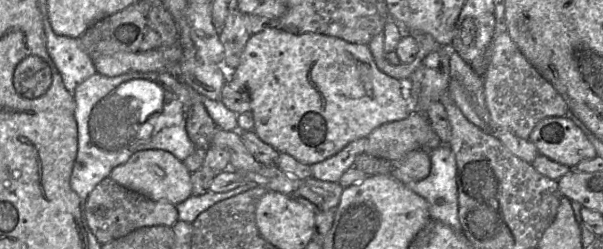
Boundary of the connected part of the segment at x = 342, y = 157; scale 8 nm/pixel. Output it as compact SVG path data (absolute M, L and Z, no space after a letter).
M368 137L354 140L337 154L311 165L312 177L328 182L339 182L341 176L353 166L356 157L367 151Z

